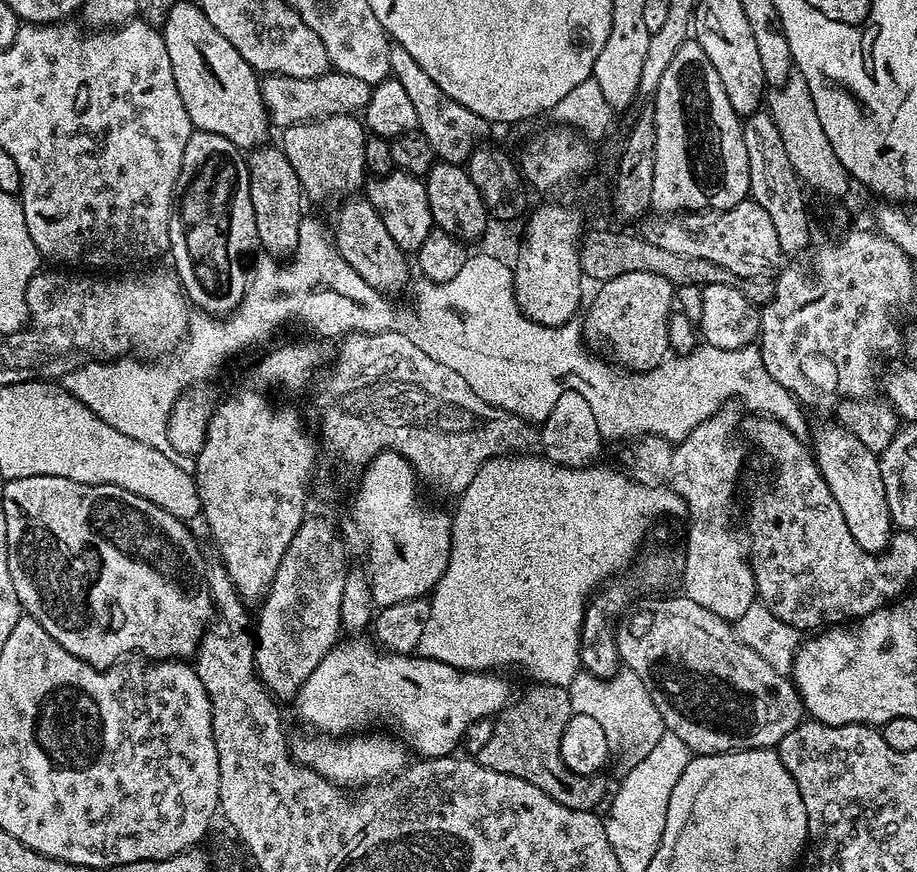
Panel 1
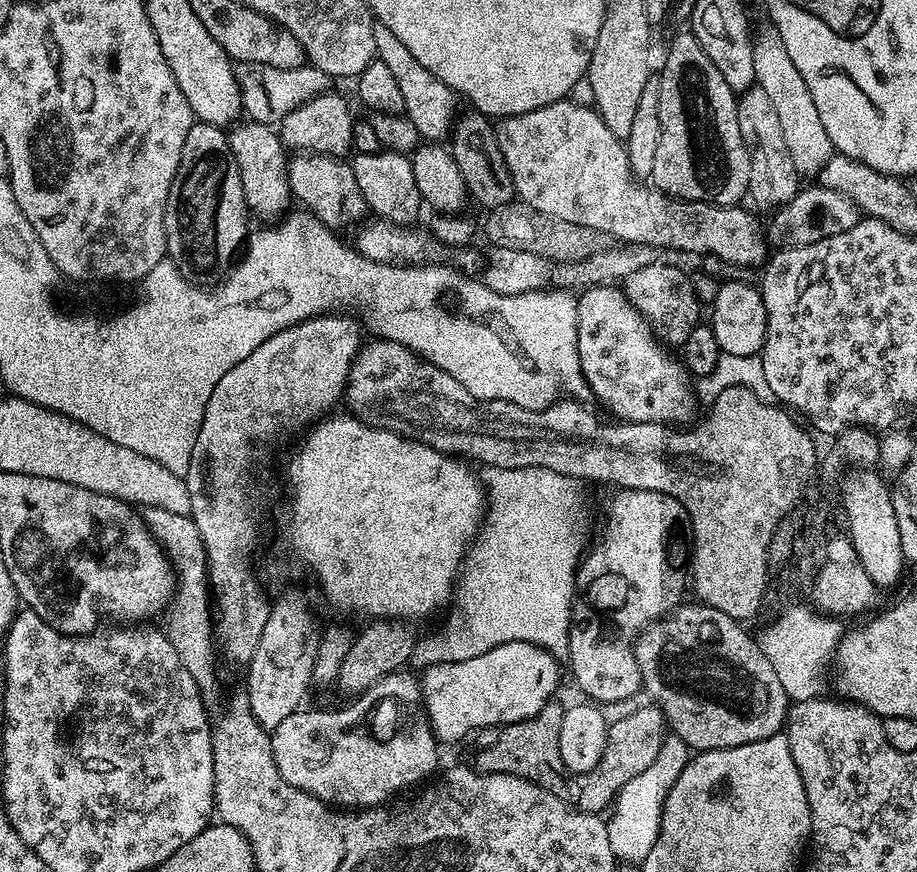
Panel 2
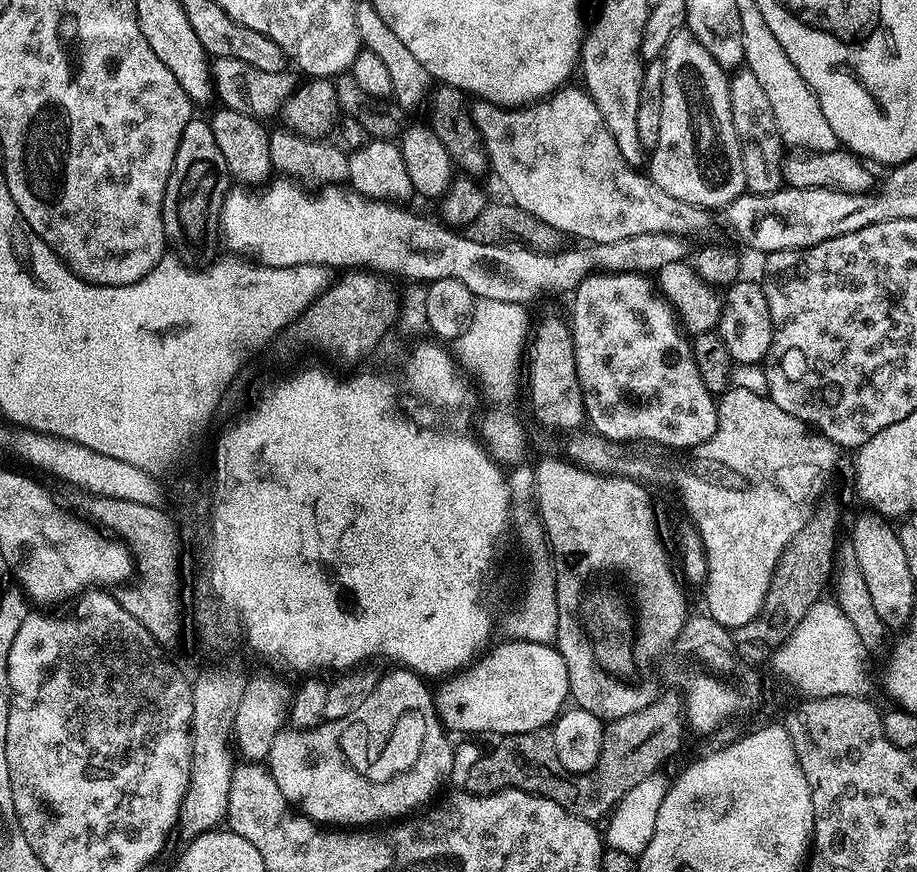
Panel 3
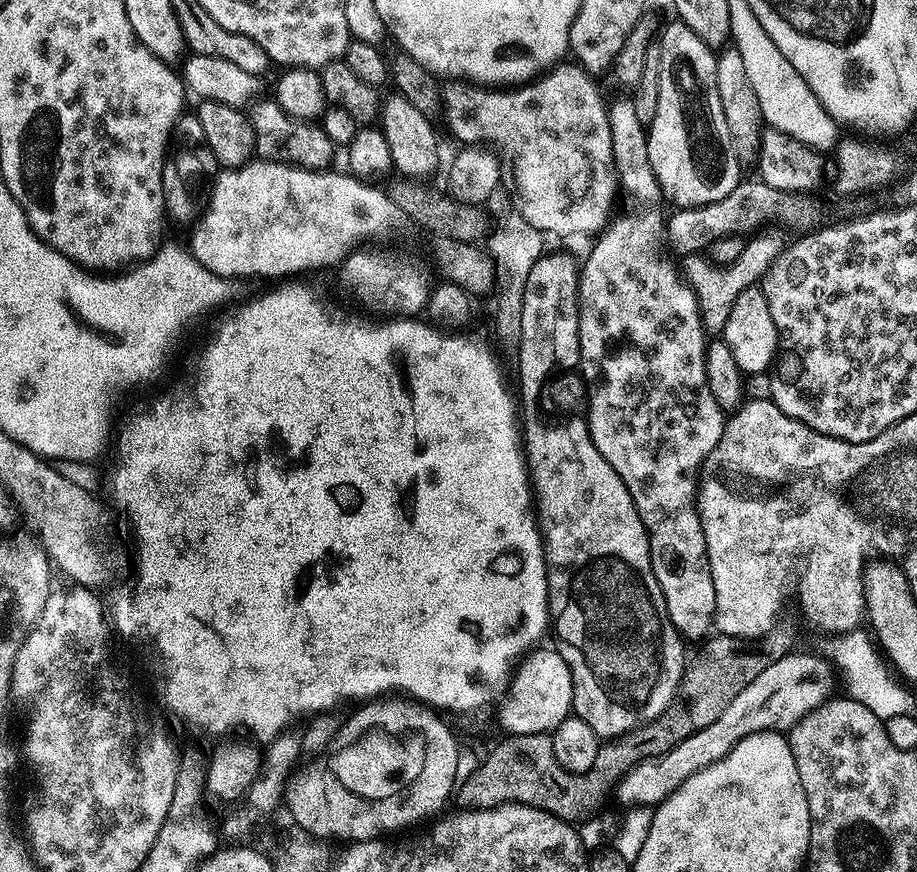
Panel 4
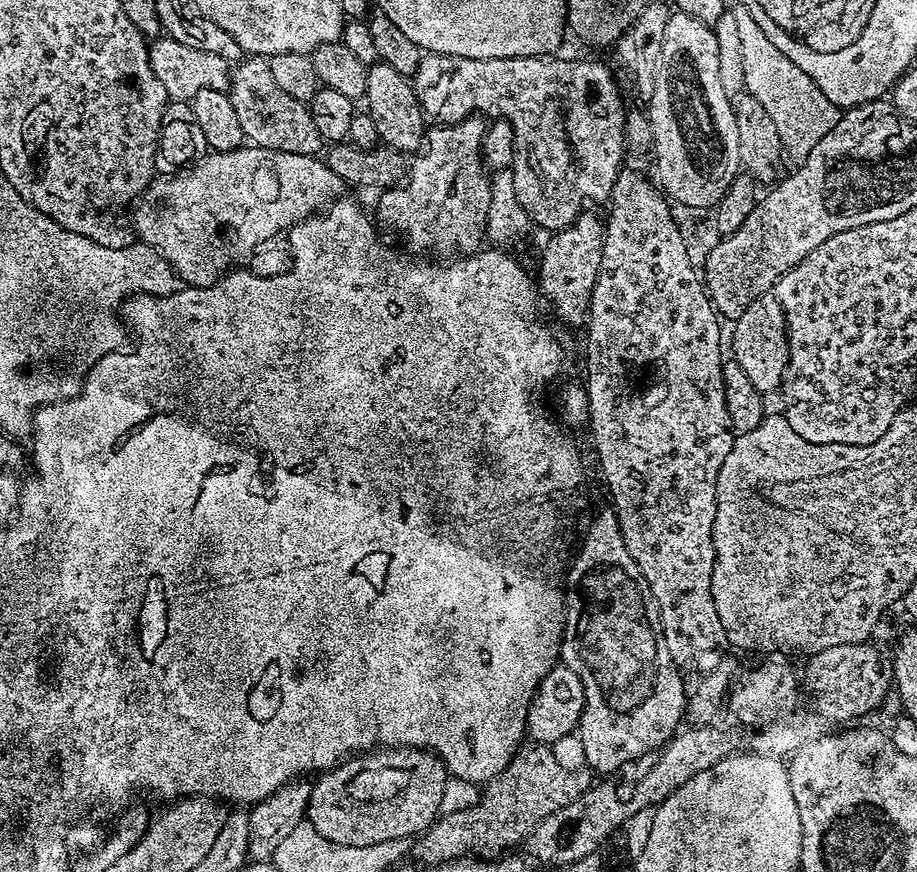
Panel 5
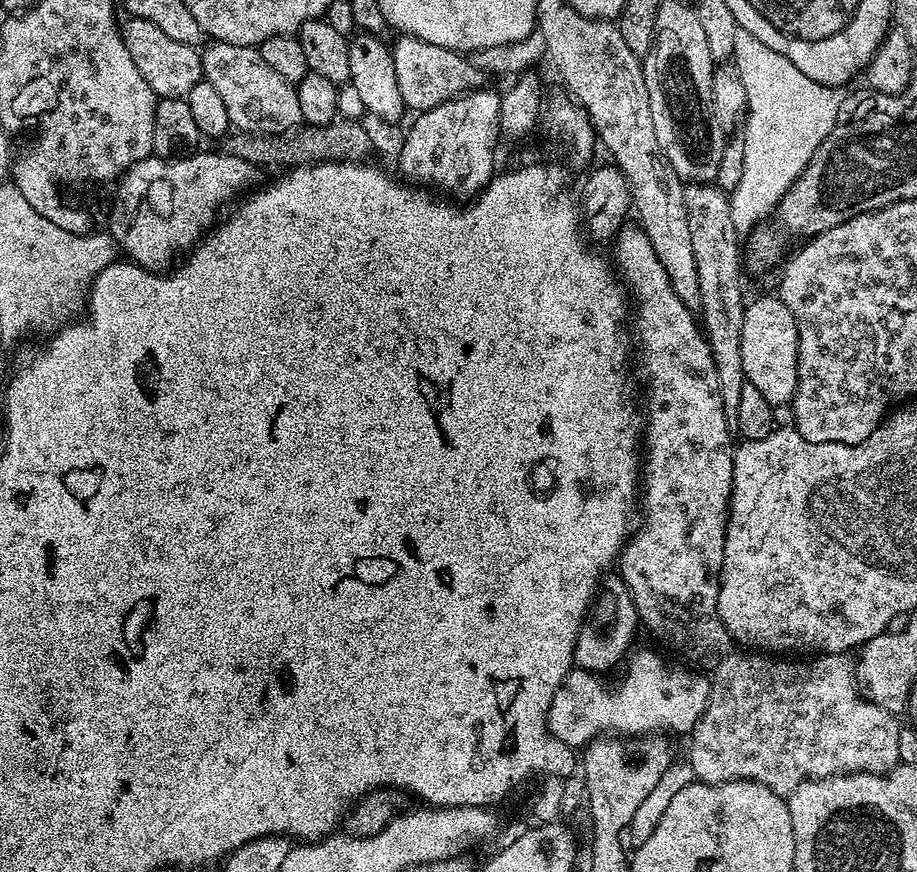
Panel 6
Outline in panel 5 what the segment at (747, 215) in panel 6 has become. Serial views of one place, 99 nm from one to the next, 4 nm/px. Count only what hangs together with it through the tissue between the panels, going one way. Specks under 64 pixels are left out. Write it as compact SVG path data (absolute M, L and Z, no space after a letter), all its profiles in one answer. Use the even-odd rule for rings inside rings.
M737 7L734 13L738 24L739 44L742 45L744 87L747 95L762 102L762 110L770 114L780 135L781 145L787 151L789 148L799 158L807 157L814 146L818 146L818 142L822 142L822 138L826 138L826 134L834 130L842 115L841 109L836 108L834 102L830 102L830 98L826 98L826 94L818 90L810 74L802 74L802 70L798 70L798 66L794 66L794 62L790 62L786 54L782 54L782 50L778 50L778 46L774 46L774 42L766 38L766 34L756 32L758 24L754 22L754 18L748 20L750 14L746 9Z

